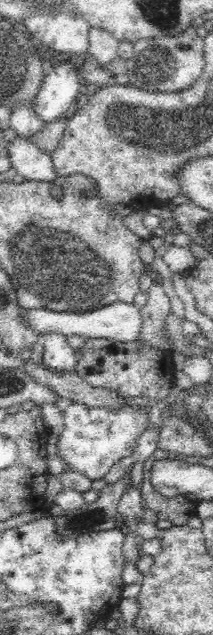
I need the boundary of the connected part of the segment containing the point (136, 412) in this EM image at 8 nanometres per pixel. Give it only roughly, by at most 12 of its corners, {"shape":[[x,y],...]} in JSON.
{"shape":[[72,402],[57,447],[67,471],[103,476],[131,456],[149,412]]}

